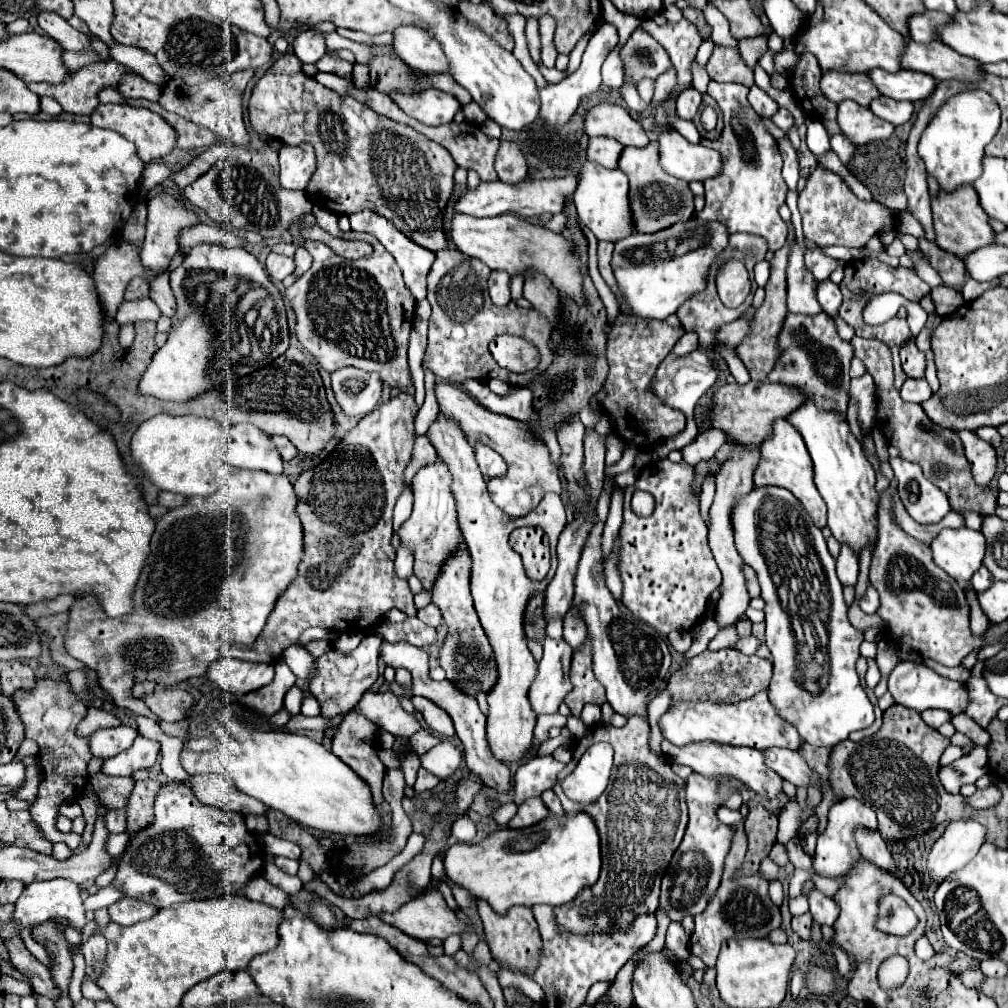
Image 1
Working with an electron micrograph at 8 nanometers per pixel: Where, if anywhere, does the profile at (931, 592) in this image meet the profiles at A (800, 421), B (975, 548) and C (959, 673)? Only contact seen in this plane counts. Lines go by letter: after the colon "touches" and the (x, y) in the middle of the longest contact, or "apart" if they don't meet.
A: touches (877, 523)
B: touches (943, 569)
C: touches (941, 663)

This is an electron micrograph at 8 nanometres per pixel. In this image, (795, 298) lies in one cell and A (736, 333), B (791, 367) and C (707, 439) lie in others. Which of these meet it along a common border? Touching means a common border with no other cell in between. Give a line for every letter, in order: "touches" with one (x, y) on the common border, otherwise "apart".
A: apart
B: touches (805, 314)
C: apart

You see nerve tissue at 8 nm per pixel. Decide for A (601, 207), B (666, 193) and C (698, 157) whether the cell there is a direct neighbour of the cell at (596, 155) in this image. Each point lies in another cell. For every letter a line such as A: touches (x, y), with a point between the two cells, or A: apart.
A: touches (601, 165)
B: touches (619, 157)
C: apart

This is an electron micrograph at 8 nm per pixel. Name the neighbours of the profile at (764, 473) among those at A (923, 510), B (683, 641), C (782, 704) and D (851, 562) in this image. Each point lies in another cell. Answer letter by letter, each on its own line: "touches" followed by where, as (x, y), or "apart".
A: apart
B: apart
C: touches (795, 498)
D: apart

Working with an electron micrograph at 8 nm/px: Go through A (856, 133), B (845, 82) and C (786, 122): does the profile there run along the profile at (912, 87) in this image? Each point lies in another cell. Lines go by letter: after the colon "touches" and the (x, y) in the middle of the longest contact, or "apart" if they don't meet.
A: apart
B: touches (874, 84)
C: apart

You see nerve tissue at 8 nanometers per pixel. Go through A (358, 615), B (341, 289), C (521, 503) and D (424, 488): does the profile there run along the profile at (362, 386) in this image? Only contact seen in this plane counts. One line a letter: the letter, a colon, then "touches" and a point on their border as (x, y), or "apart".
A: touches (372, 410)
B: touches (360, 368)
C: apart
D: apart

